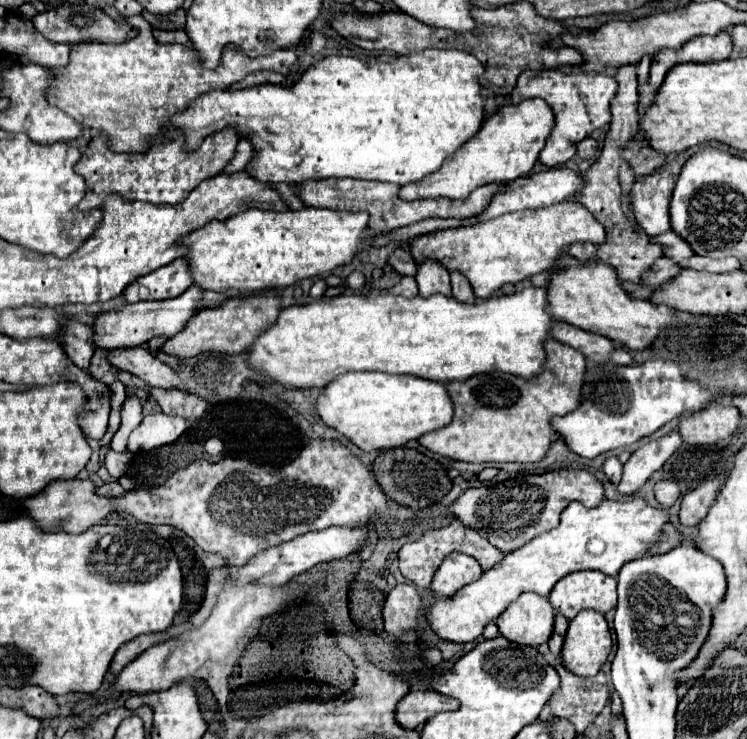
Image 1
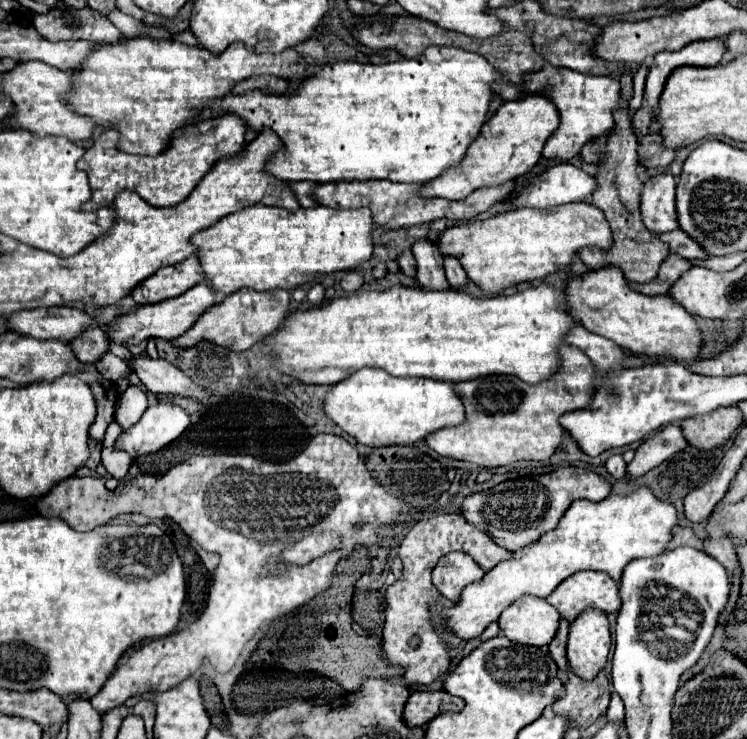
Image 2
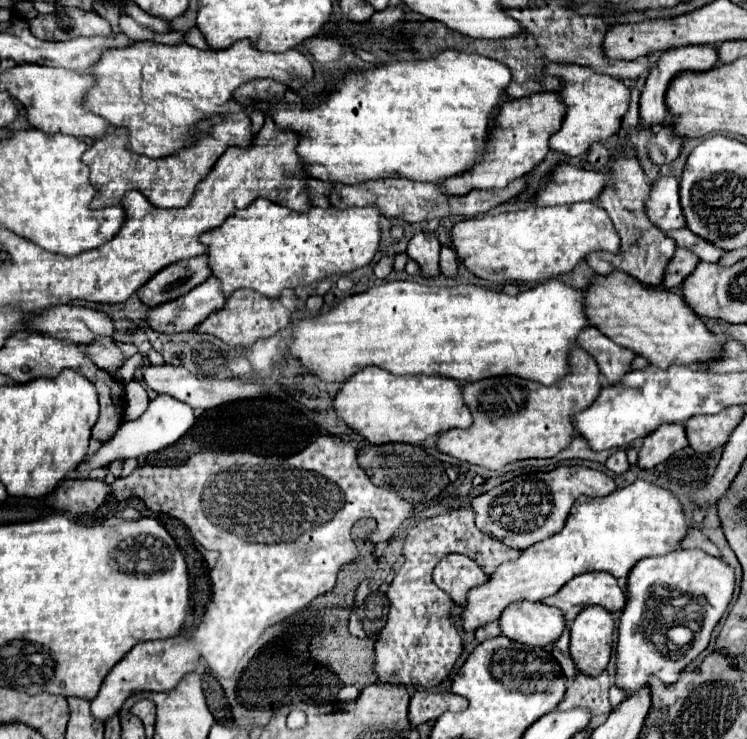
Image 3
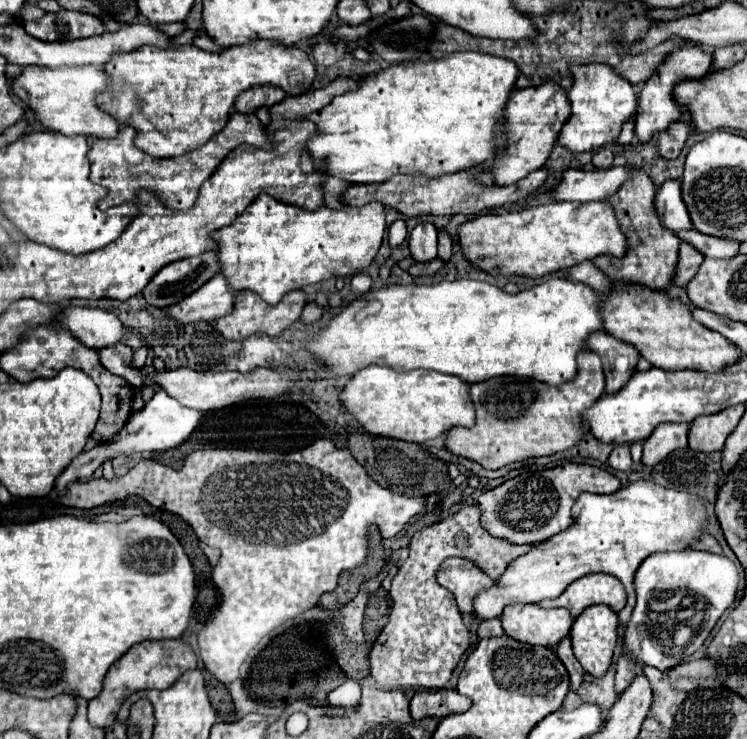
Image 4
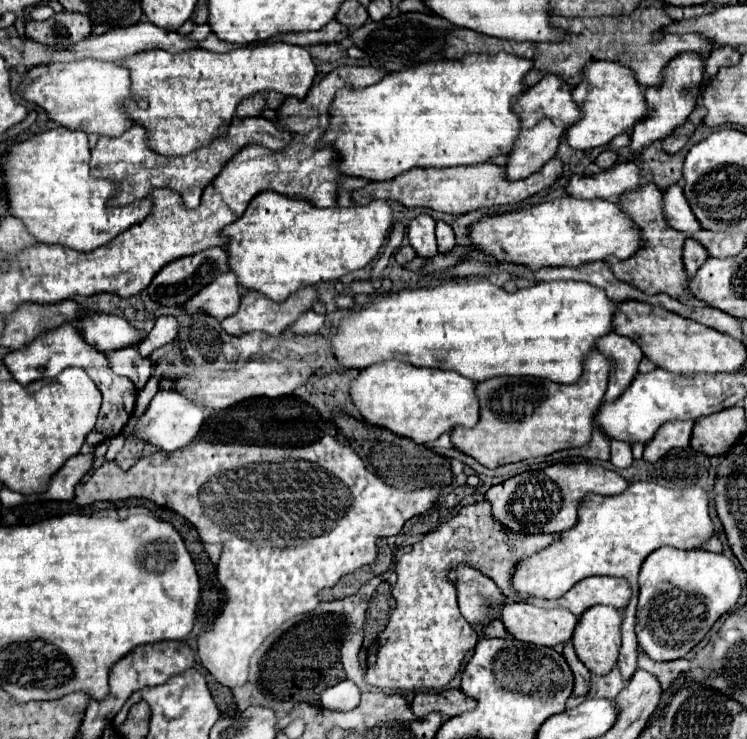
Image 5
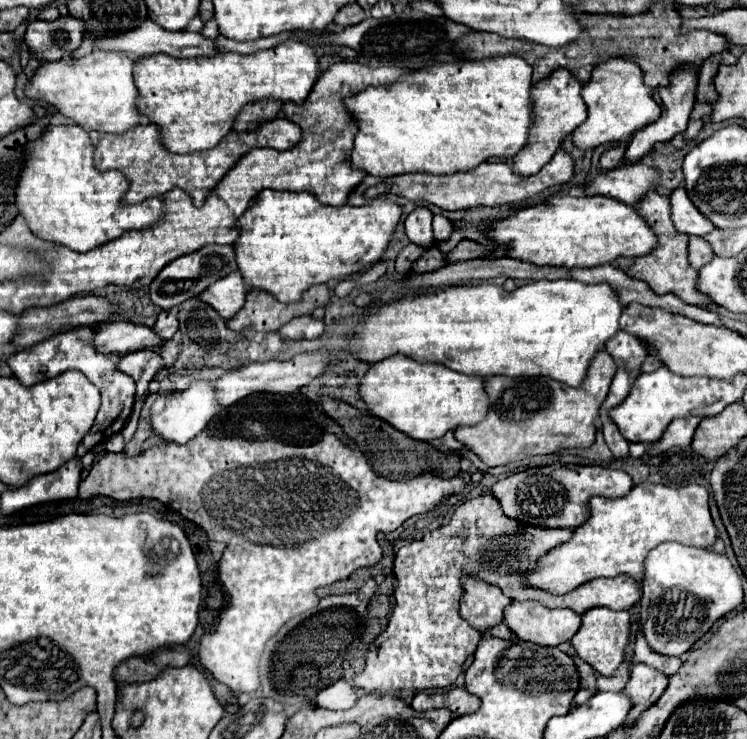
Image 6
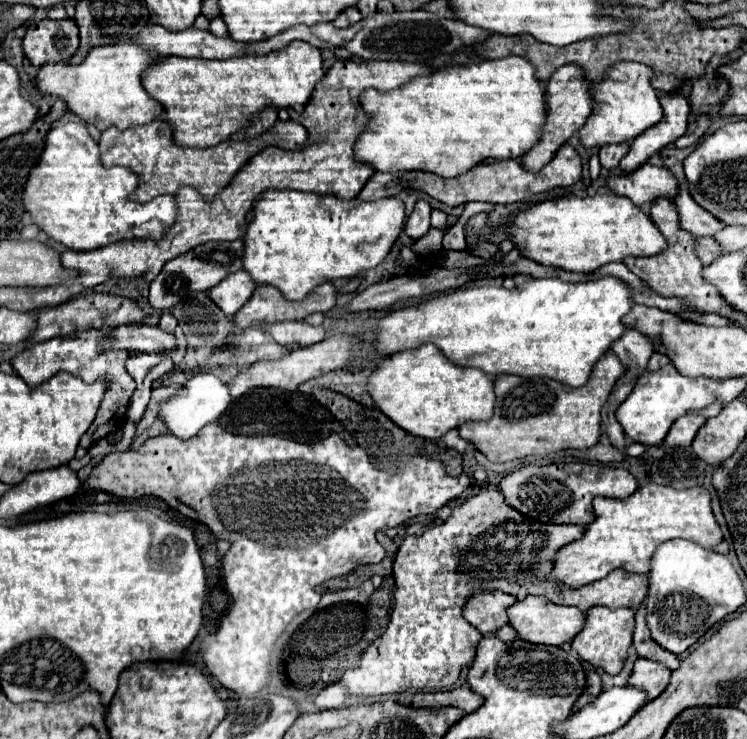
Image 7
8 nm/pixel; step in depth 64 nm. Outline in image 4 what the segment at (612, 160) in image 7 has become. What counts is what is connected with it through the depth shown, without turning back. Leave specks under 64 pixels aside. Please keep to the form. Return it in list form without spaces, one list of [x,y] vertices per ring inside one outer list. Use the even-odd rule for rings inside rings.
[[[600,148],[598,152],[594,152],[594,156],[592,156],[592,164],[596,166],[596,168],[610,168],[612,166],[612,160],[614,160],[614,154],[612,154],[612,150],[610,148]]]

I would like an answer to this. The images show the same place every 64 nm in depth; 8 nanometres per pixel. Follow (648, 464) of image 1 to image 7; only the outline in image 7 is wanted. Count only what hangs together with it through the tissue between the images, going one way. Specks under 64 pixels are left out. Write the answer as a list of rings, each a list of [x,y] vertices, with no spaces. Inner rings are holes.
[[[688,414],[676,420],[664,438],[664,446],[690,446],[700,426],[706,422],[702,414]]]

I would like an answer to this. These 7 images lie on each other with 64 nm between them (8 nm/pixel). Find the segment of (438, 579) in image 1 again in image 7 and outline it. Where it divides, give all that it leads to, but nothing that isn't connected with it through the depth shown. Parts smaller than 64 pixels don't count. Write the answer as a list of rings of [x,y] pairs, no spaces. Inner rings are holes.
[[[500,590],[476,592],[464,604],[462,616],[482,634],[490,634],[490,632],[502,628],[504,624],[508,624],[506,608],[512,606],[514,602],[516,602],[514,596],[508,596]]]

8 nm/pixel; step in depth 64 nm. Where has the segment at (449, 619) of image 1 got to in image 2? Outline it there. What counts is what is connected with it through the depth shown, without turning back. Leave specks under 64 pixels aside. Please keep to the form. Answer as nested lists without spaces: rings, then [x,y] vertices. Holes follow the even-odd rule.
[[[646,486],[638,488],[630,496],[610,494],[602,502],[576,500],[568,512],[564,512],[558,528],[516,550],[510,560],[496,564],[480,582],[468,584],[462,590],[460,600],[452,608],[442,610],[444,626],[460,640],[478,638],[516,598],[524,594],[546,598],[574,572],[600,570],[618,582],[630,560],[662,554],[672,538],[670,530],[674,526],[676,508],[666,500],[658,500]]]

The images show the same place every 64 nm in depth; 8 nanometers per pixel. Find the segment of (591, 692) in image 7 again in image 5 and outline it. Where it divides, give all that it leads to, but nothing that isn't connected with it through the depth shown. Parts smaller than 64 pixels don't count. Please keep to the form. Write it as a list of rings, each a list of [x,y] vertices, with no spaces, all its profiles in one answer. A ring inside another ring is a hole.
[[[566,642],[564,644],[564,650],[562,650],[562,656],[566,658],[572,674],[574,674],[574,696],[584,696],[588,690],[590,690],[590,672],[588,668],[578,660],[574,648],[572,648],[572,642]]]

